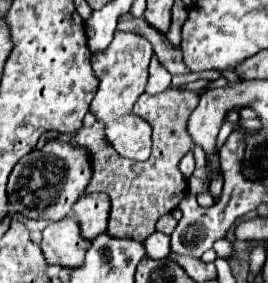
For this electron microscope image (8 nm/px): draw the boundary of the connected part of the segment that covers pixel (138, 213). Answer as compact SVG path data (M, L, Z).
M174 86L166 88L162 94L142 94L138 98L138 102L134 104L134 114L142 116L152 126L152 156L146 162L122 158L108 143L98 122L92 128L78 130L78 136L72 142L86 146L94 158L94 176L90 180L90 186L86 186L86 192L104 192L112 200L110 224L106 230L110 232L110 236L128 236L138 242L146 240L154 232L158 218L172 212L186 196L188 182L182 176L178 164L192 148L192 138L188 134L186 122L198 104L198 98L198 92L180 90Z

